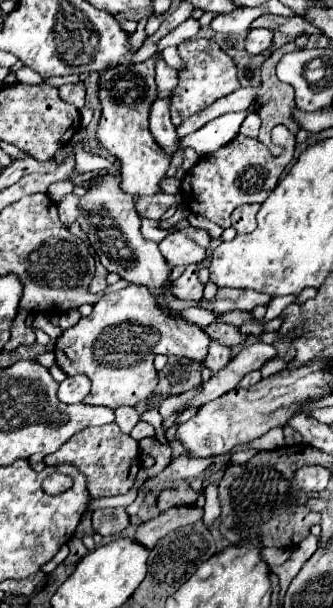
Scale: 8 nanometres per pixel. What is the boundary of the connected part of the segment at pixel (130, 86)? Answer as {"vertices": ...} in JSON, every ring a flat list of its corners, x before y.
{"vertices":[[146,60,134,66,114,66,100,74,100,104,102,118,98,126,98,138,102,146,120,162,122,190,132,196,148,196,160,192,160,182,166,178,172,156,166,154,152,138,148,130,148,110,156,96,154,84,156,60]]}

